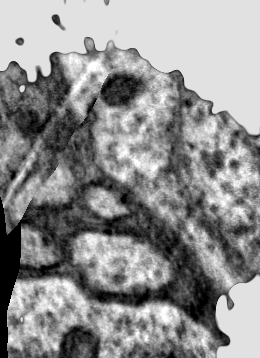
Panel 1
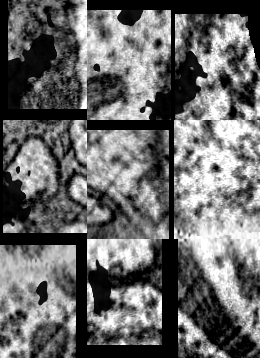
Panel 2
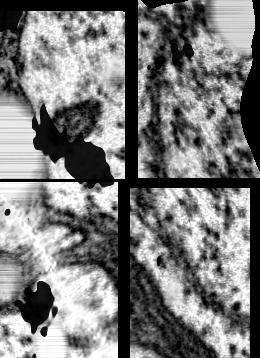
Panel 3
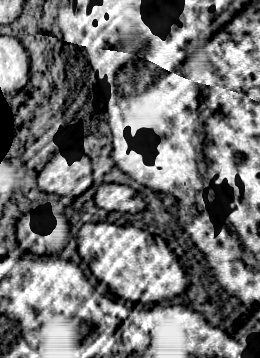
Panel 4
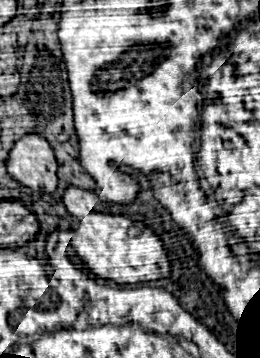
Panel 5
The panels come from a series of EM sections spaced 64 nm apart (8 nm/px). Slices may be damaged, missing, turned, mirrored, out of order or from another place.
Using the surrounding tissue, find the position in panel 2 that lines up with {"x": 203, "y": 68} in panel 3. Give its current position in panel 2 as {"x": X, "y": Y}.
{"x": 227, "y": 63}

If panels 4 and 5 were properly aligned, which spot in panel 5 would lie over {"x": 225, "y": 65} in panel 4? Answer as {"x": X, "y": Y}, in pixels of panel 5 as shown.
{"x": 244, "y": 51}

